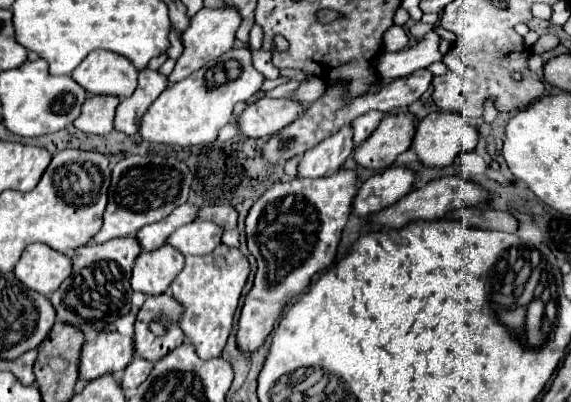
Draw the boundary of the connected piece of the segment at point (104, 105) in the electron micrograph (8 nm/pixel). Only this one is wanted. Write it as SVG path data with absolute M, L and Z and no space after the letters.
M92 96L84 102L82 114L74 120L74 126L86 134L110 134L114 130L114 116L120 98L116 96Z

